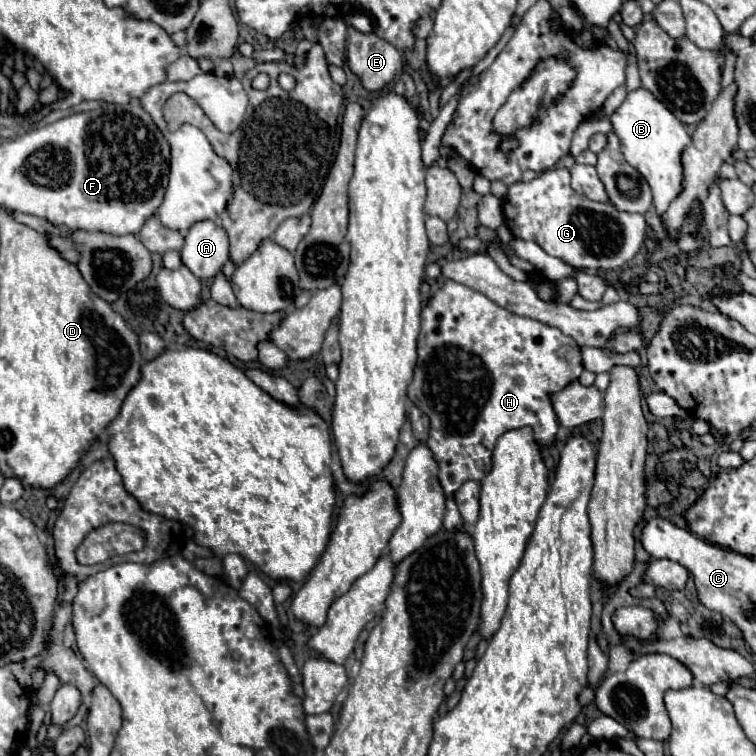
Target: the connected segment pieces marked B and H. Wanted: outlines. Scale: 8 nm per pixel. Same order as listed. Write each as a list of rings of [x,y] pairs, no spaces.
[[[643,87],[629,91],[625,101],[611,113],[609,119],[613,123],[613,133],[621,141],[621,153],[625,155],[625,161],[629,161],[629,165],[633,165],[647,179],[653,191],[653,205],[657,207],[657,213],[663,215],[669,203],[681,193],[681,151],[691,141],[685,125],[677,121],[677,117]]]
[[[445,281],[443,287],[429,299],[427,307],[423,307],[421,311],[421,333],[417,339],[417,367],[415,367],[415,377],[409,385],[409,399],[429,417],[431,429],[429,429],[429,439],[427,439],[427,447],[431,449],[437,465],[439,465],[439,481],[441,487],[445,491],[447,497],[451,497],[465,481],[481,481],[489,469],[491,469],[491,457],[493,457],[493,449],[497,439],[511,431],[511,429],[521,429],[521,427],[531,427],[533,429],[533,437],[541,447],[553,447],[555,443],[555,433],[559,429],[559,421],[551,403],[551,395],[559,393],[563,387],[567,387],[569,383],[577,381],[581,371],[583,371],[583,359],[581,359],[581,347],[567,335],[563,335],[557,327],[549,327],[541,321],[535,319],[527,319],[527,317],[519,317],[515,313],[500,307],[497,303],[491,301],[484,294],[475,291],[467,285],[461,285],[457,281]]]

